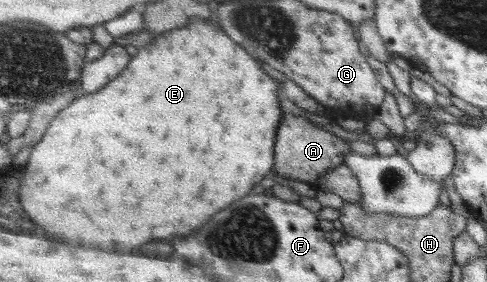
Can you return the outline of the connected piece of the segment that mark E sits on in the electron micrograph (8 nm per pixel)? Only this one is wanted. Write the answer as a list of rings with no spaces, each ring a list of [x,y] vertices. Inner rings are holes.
[[[189,19],[189,26],[155,35],[151,43],[138,48],[129,64],[108,82],[101,90],[91,94],[81,94],[71,104],[60,110],[42,134],[41,140],[31,149],[29,160],[24,165],[24,176],[21,176],[20,197],[23,209],[29,218],[43,228],[53,238],[57,236],[63,244],[69,246],[91,246],[111,252],[135,252],[139,246],[151,240],[163,240],[171,236],[189,236],[197,232],[215,212],[227,208],[231,202],[249,194],[249,190],[265,178],[273,164],[273,140],[277,140],[277,130],[283,120],[284,112],[279,105],[279,82],[269,78],[241,46],[229,40],[211,20]]]

